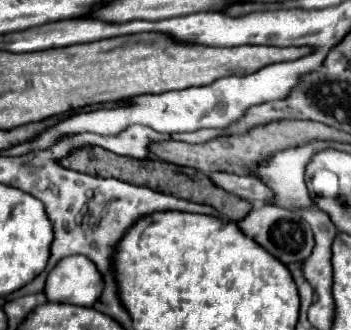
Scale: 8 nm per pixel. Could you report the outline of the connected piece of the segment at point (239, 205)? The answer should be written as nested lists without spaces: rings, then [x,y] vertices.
[[[83,148],[83,150],[77,150],[73,154],[69,154],[65,160],[61,160],[63,166],[71,168],[71,170],[79,170],[83,174],[91,174],[91,176],[101,176],[101,178],[119,178],[119,180],[125,180],[129,184],[139,184],[139,186],[147,186],[151,190],[157,190],[157,192],[165,192],[165,194],[173,194],[173,196],[183,196],[191,202],[205,202],[205,204],[211,204],[221,216],[225,216],[227,220],[231,222],[241,222],[247,212],[251,212],[253,204],[235,196],[235,194],[229,194],[229,192],[223,192],[223,188],[219,188],[217,184],[211,184],[209,176],[199,172],[199,170],[191,170],[191,168],[183,168],[183,166],[175,166],[175,164],[169,164],[169,162],[163,162],[159,158],[145,158],[145,160],[135,160],[135,158],[127,158],[127,156],[115,156],[113,152],[107,152],[103,148]]]

